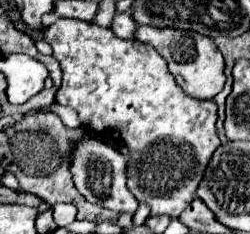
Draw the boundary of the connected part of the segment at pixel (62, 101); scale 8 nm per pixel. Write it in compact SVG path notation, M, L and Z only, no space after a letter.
M57 19L55 25L45 29L45 41L51 45L53 49L53 57L61 63L63 69L63 83L55 95L55 101L59 105L69 105L77 111L81 127L87 129L89 133L95 133L99 137L105 137L107 141L115 141L115 143L123 143L129 149L129 161L127 161L127 189L139 199L139 203L149 205L151 207L151 215L163 215L167 213L169 217L179 217L183 213L183 209L189 207L189 203L195 199L197 187L203 179L203 171L207 169L207 163L213 155L213 151L219 147L219 137L215 131L215 121L217 121L217 105L215 101L201 101L195 97L189 97L177 83L175 77L171 75L171 71L167 69L165 59L151 47L151 45L143 45L141 41L135 39L119 39L115 37L107 27L99 27L95 23L87 23L87 21L79 21L79 19Z

